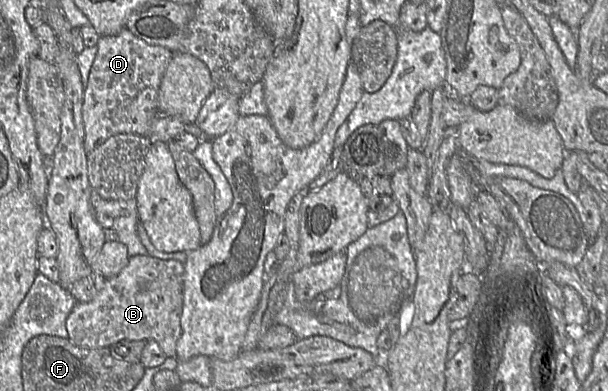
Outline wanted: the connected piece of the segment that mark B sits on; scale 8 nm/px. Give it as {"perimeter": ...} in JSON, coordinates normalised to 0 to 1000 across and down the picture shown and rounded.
{"perimeter":[[[247,652],[214,655],[211,675],[196,701],[174,714],[150,770],[123,777],[109,816],[110,867],[122,882],[140,890],[179,890],[202,870],[253,867],[275,913],[286,913],[289,880],[299,849],[303,696],[303,675],[291,665],[263,662]]]}

